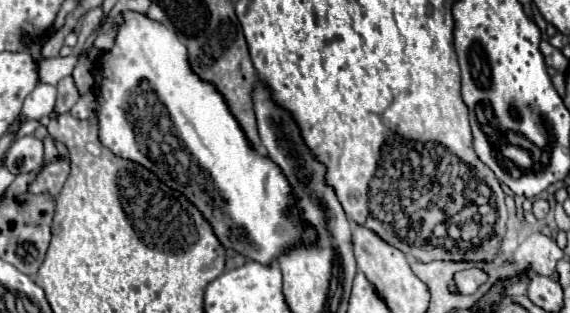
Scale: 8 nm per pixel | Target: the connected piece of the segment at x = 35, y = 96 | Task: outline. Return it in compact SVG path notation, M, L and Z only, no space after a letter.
M37 83L37 87L27 95L23 103L23 115L27 119L41 119L43 115L51 115L55 107L57 89L47 83Z

